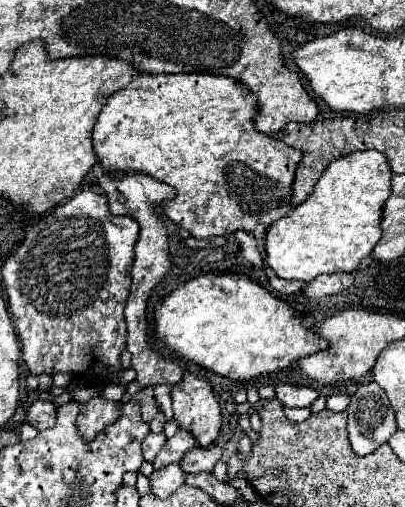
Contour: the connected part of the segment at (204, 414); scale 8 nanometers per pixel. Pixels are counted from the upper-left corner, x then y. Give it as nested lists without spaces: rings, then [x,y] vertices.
[[[185,373],[181,385],[171,387],[171,399],[179,427],[193,433],[201,447],[209,447],[221,427],[221,411],[211,385]]]

